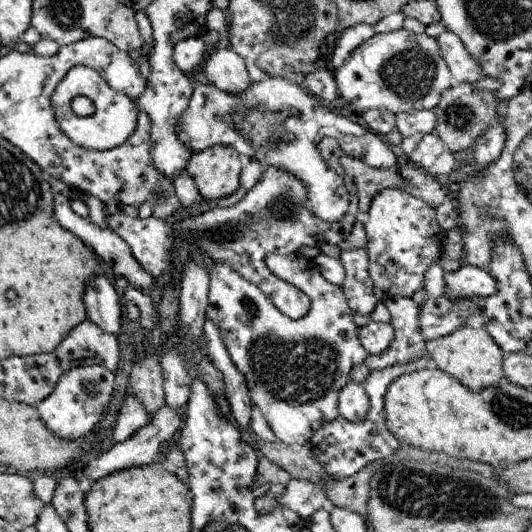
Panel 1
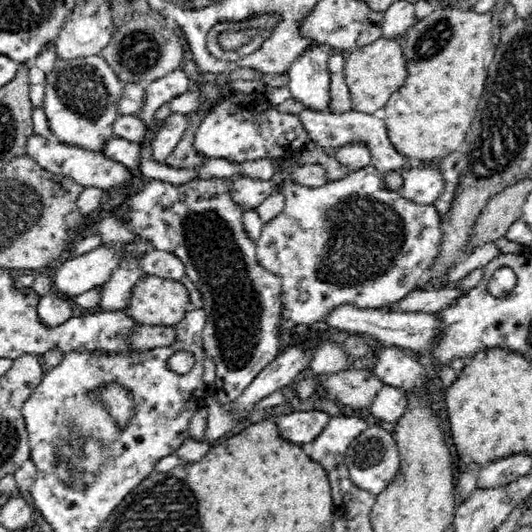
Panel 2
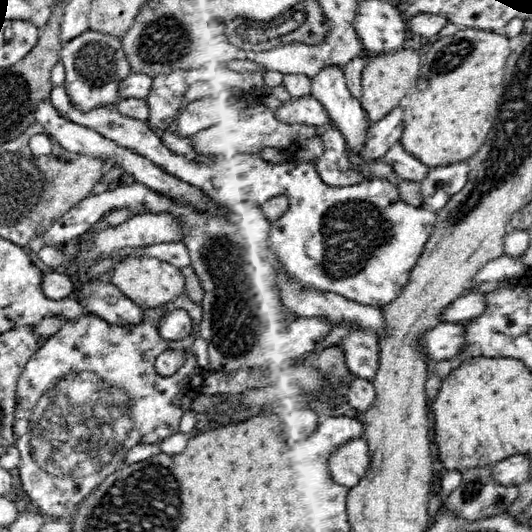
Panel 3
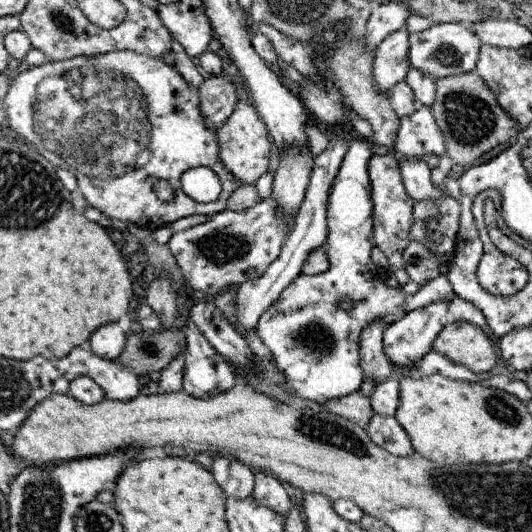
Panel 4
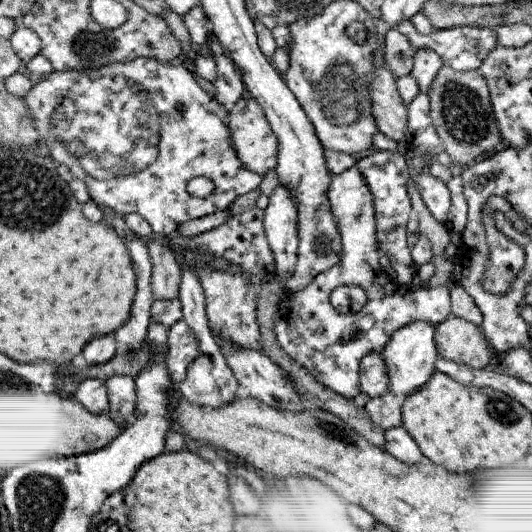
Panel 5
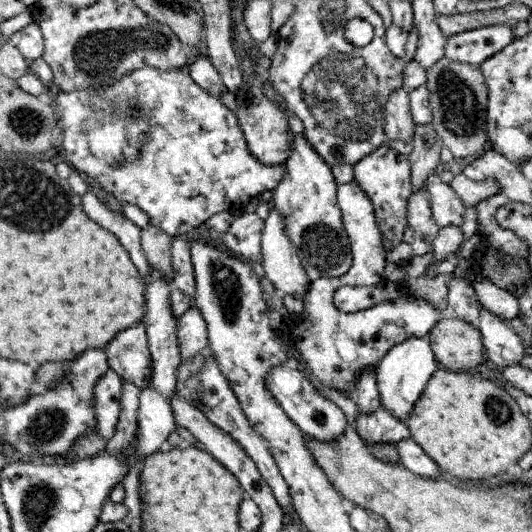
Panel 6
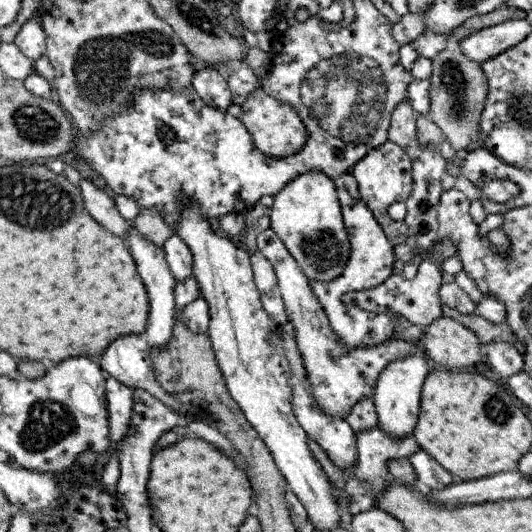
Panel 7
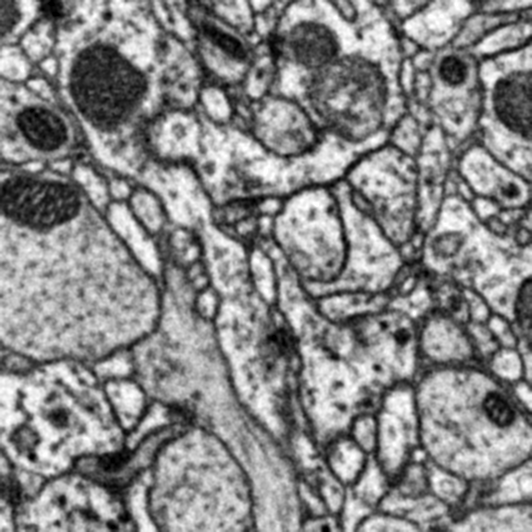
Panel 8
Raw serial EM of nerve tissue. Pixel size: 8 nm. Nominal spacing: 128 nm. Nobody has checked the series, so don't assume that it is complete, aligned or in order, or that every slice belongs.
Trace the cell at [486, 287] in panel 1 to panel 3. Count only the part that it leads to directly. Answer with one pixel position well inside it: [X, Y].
[330, 87]

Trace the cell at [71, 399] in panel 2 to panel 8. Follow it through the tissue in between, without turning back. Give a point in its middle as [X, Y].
[345, 74]

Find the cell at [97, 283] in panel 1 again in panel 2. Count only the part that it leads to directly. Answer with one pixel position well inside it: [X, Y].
[303, 427]

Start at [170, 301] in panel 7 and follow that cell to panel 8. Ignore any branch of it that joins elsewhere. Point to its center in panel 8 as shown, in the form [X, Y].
[119, 216]

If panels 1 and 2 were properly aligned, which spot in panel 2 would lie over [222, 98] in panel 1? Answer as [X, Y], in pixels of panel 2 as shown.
[94, 292]

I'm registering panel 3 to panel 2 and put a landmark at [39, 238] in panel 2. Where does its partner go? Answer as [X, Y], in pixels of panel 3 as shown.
[43, 221]

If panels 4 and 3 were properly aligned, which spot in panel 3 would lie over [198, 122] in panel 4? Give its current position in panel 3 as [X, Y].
[112, 308]

